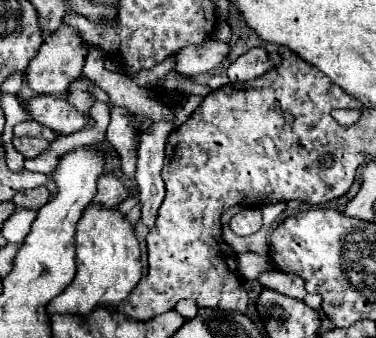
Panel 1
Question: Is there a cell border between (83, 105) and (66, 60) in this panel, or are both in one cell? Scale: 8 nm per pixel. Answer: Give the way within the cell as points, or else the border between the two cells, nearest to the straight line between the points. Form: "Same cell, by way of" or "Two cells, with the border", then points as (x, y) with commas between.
Two cells, with the border (64, 96), (67, 95), (68, 88), (71, 87), (71, 85), (78, 78), (81, 78), (83, 75)

